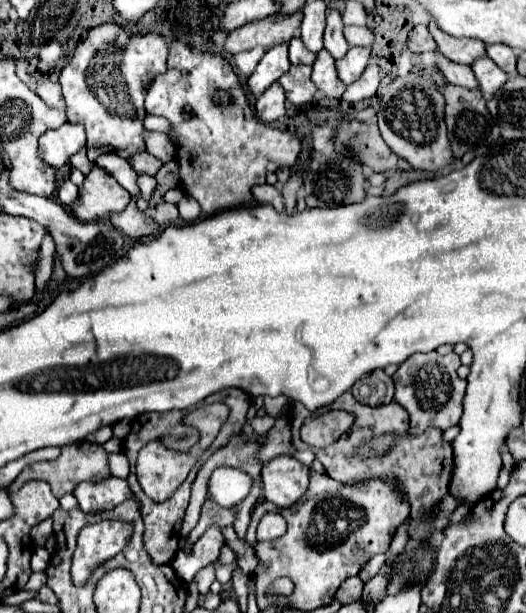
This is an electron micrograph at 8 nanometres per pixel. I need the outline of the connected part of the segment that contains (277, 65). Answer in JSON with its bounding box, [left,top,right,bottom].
[247,44,291,96]

